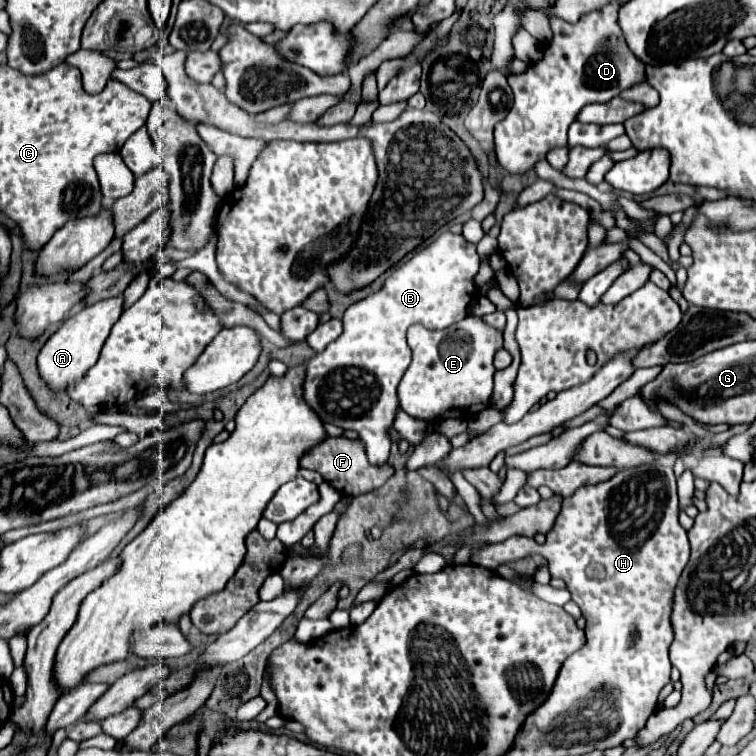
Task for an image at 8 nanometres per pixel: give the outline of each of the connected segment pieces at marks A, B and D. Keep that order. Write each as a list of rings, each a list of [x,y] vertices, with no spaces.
[[[110,297],[106,301],[96,301],[94,305],[82,307],[76,315],[66,319],[60,329],[46,341],[38,355],[38,369],[42,379],[56,391],[64,391],[66,387],[74,385],[88,369],[98,361],[100,349],[110,335],[112,325],[124,311],[124,297]]]
[[[439,229],[432,237],[426,239],[423,249],[418,249],[414,257],[393,269],[386,279],[384,287],[366,299],[350,305],[344,313],[344,331],[330,343],[322,353],[308,359],[308,379],[304,383],[304,399],[318,413],[324,423],[334,423],[348,431],[356,431],[366,443],[366,455],[372,465],[384,465],[390,455],[390,427],[400,409],[398,401],[398,383],[406,369],[410,367],[410,347],[406,343],[406,329],[414,323],[420,323],[428,329],[446,329],[466,317],[466,309],[476,295],[474,275],[480,267],[480,255],[476,245],[466,241],[462,235]]]
[[[604,5],[594,13],[586,13],[578,23],[570,25],[558,17],[550,17],[552,41],[542,49],[542,59],[530,65],[520,75],[508,75],[508,83],[514,91],[514,105],[506,119],[502,119],[494,129],[496,157],[498,163],[508,173],[526,173],[534,169],[534,165],[546,159],[550,149],[568,145],[568,127],[580,113],[580,109],[588,103],[608,103],[614,99],[620,89],[626,89],[638,81],[644,81],[644,65],[634,57],[622,37],[622,29],[618,25],[618,11],[622,5]]]

